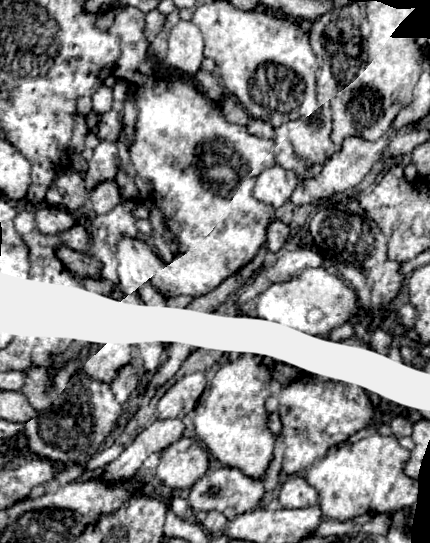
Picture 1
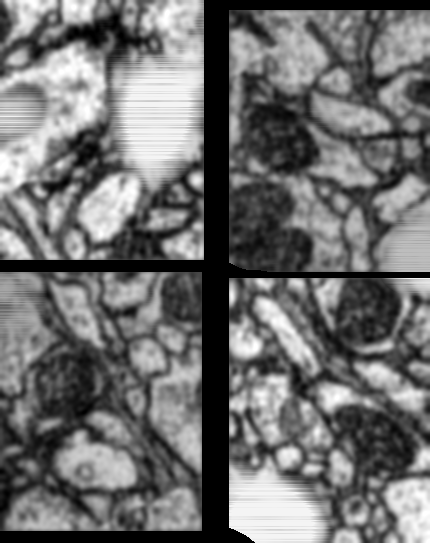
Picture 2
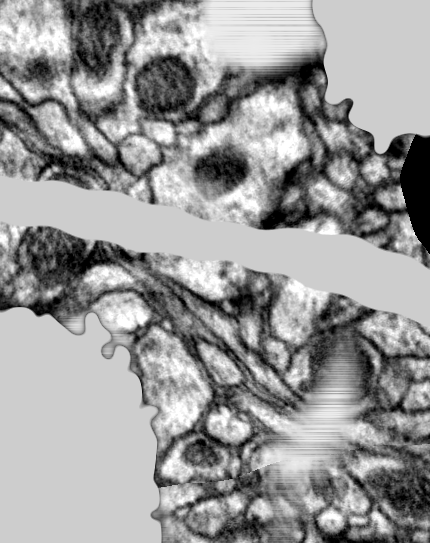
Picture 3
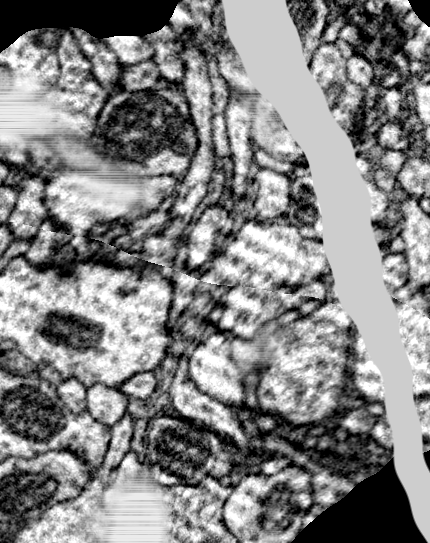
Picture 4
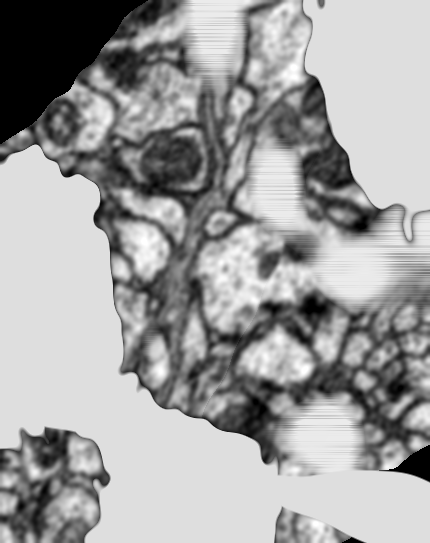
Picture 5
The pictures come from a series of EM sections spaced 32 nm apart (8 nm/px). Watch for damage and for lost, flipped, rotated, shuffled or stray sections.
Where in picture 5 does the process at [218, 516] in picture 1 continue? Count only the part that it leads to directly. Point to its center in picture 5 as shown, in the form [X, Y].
[10, 459]

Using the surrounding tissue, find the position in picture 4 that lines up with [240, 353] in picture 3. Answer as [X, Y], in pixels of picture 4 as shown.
[182, 221]

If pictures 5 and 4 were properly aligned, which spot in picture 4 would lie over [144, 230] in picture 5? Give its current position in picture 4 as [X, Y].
[212, 387]

